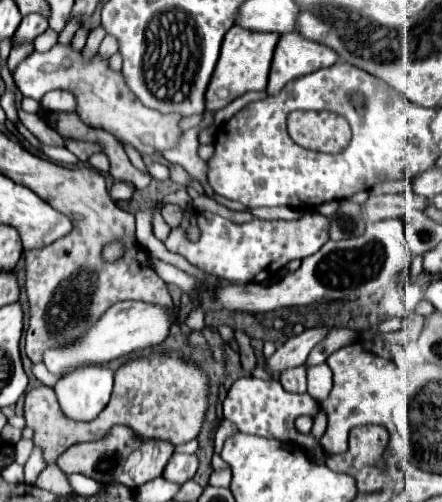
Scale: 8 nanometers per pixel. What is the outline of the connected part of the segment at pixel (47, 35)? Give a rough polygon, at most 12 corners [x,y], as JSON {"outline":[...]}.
{"outline":[[48,28],[34,38],[34,48],[44,52],[58,42],[58,34]]}

